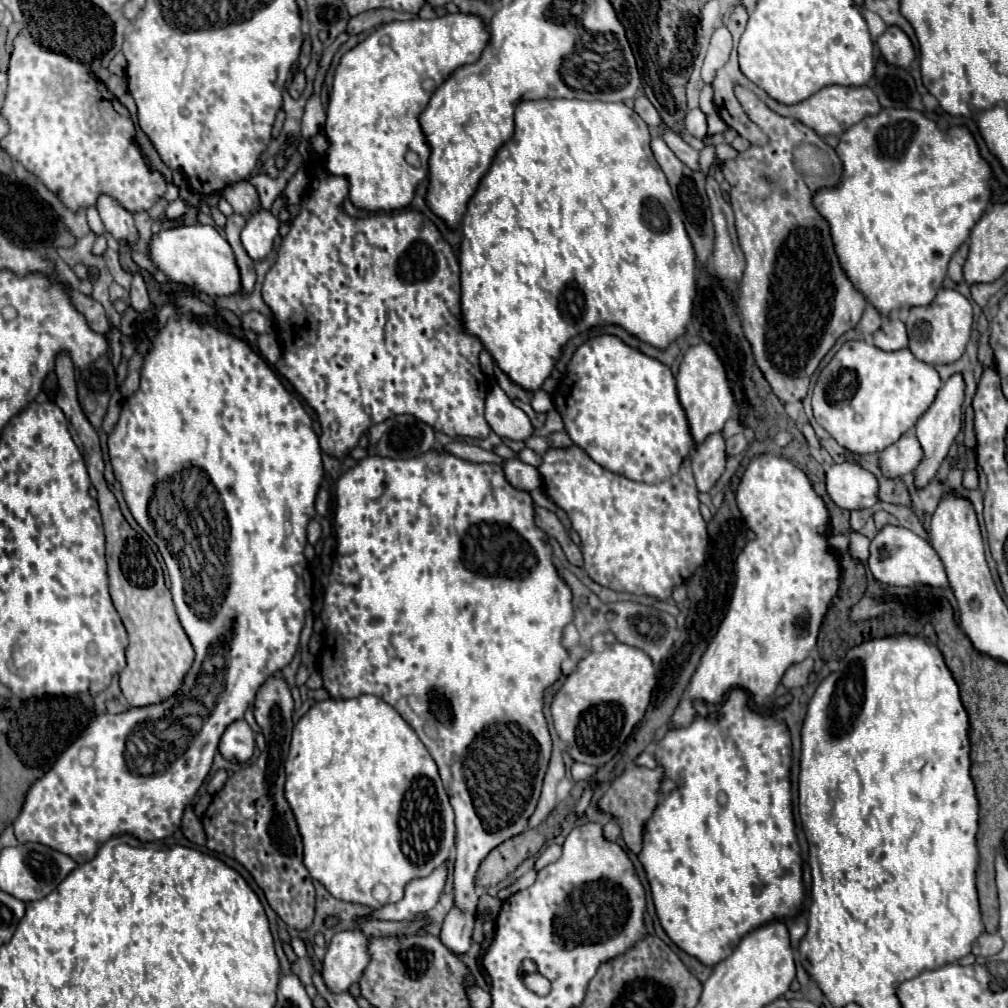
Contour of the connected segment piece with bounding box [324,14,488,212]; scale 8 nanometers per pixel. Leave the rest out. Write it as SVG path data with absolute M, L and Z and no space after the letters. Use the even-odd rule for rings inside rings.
M446 14L434 20L418 18L384 24L342 56L334 74L330 102L326 108L324 134L330 146L324 154L324 166L330 176L344 176L348 180L348 198L358 210L388 212L412 202L418 184L428 178L426 164L430 158L430 144L420 126L420 114L428 106L434 90L452 74L452 70L472 64L480 58L486 42L488 32L480 18L468 14ZM408 150L420 156L420 168L414 168L406 162L404 156Z

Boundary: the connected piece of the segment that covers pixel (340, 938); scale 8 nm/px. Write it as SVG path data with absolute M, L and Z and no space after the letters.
M360 930L334 934L322 966L322 980L330 992L346 992L350 984L360 980L368 964L366 944L368 938Z

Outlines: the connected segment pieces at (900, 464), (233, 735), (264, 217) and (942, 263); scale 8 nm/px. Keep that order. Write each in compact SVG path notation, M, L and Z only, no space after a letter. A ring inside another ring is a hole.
M904 434L898 442L882 450L880 470L886 478L900 478L916 468L916 462L920 462L920 454L922 450L916 438L912 434Z
M236 720L232 722L226 732L220 738L218 750L220 754L228 760L228 762L238 762L238 764L246 764L252 754L254 754L256 742L254 742L254 732L248 726L246 720Z
M260 210L246 222L242 230L242 246L254 262L262 262L272 252L276 236L278 220L270 212Z
M882 108L878 114L864 116L844 130L836 154L842 160L842 180L834 188L816 190L812 202L830 226L834 252L844 274L882 318L896 310L928 306L942 288L950 256L968 238L990 200L988 180L992 172L980 158L974 138L966 128L940 132L918 110Z

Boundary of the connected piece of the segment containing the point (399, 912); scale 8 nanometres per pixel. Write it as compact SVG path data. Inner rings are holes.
M446 866L436 868L428 878L416 878L406 886L406 894L398 904L386 904L374 910L380 920L414 920L418 914L428 912L438 902L446 882Z

